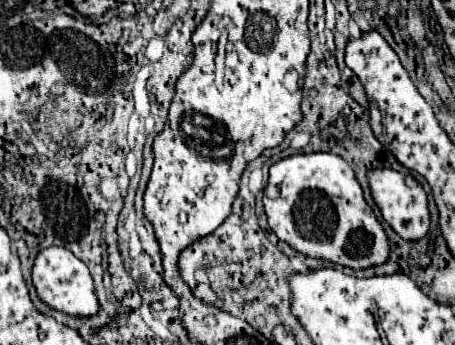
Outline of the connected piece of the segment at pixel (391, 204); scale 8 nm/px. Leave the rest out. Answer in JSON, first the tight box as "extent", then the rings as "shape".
{"extent":[368,169,430,241],"shape":[[[370,169],[368,171],[368,183],[372,191],[372,199],[378,205],[384,221],[402,237],[408,241],[422,239],[428,233],[430,227],[430,213],[428,213],[428,201],[422,185],[408,173],[400,173],[394,169]]]}

